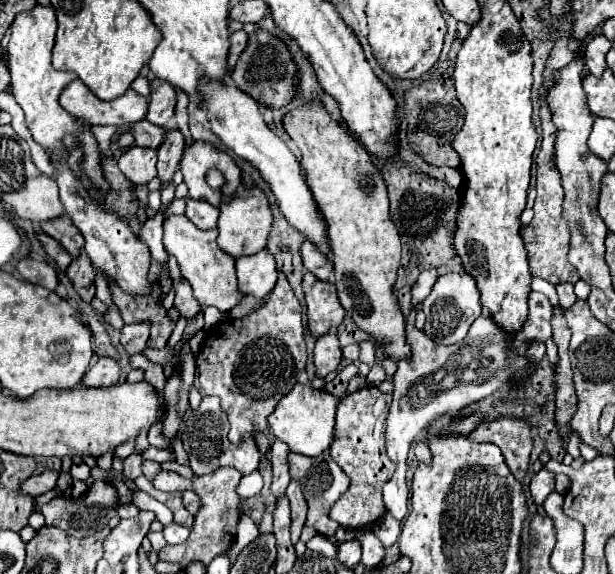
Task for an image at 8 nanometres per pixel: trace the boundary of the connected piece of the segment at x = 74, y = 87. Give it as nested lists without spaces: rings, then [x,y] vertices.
[[[74,79],[60,93],[60,107],[76,119],[84,119],[90,125],[114,125],[124,127],[142,121],[148,111],[148,99],[128,89],[114,101],[102,101],[80,81]]]

